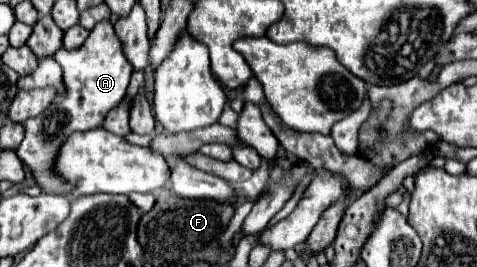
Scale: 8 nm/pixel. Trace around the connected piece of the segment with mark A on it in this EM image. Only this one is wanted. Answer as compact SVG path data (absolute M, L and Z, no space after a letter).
M102 21L96 25L86 43L76 49L60 49L54 57L64 71L64 99L62 103L52 103L38 117L32 117L24 123L26 137L18 147L18 157L32 171L38 187L46 193L54 195L72 195L74 187L64 181L56 171L56 157L64 141L80 129L94 129L104 123L104 117L110 109L114 109L126 95L126 87L132 75L132 65L120 51L120 41L114 33L110 21Z

